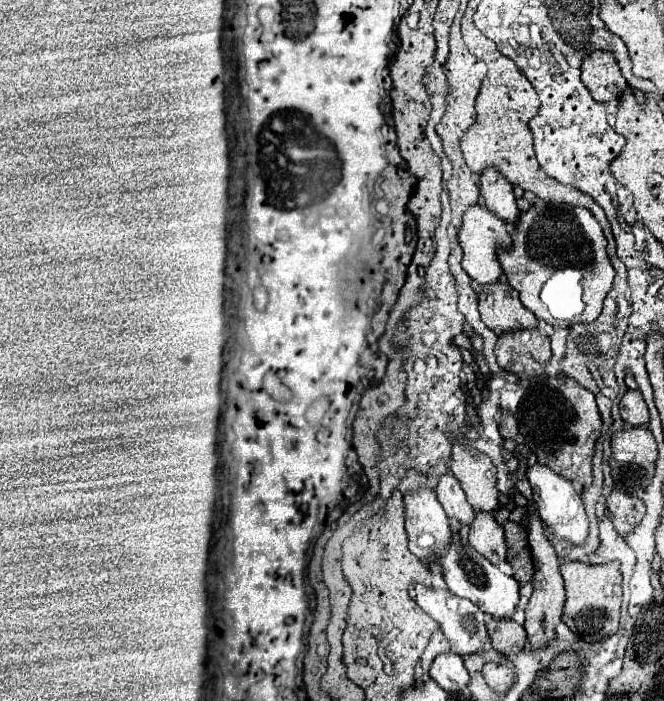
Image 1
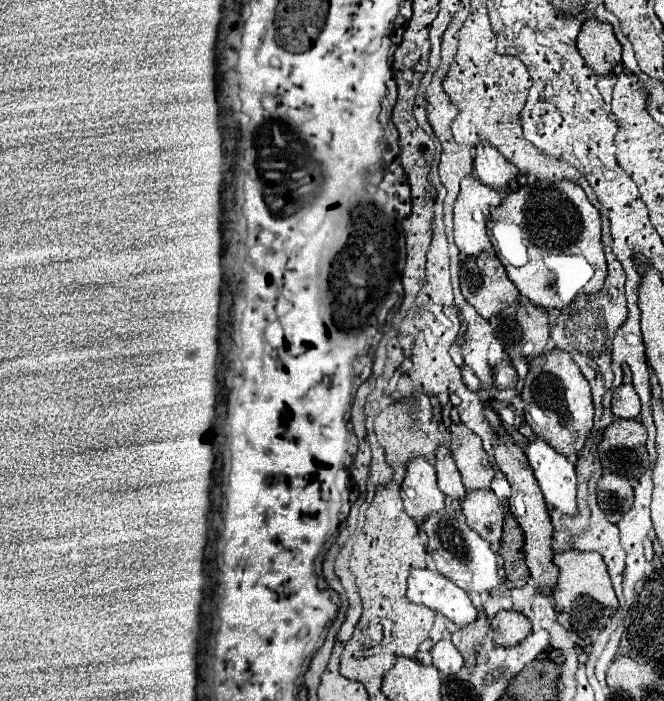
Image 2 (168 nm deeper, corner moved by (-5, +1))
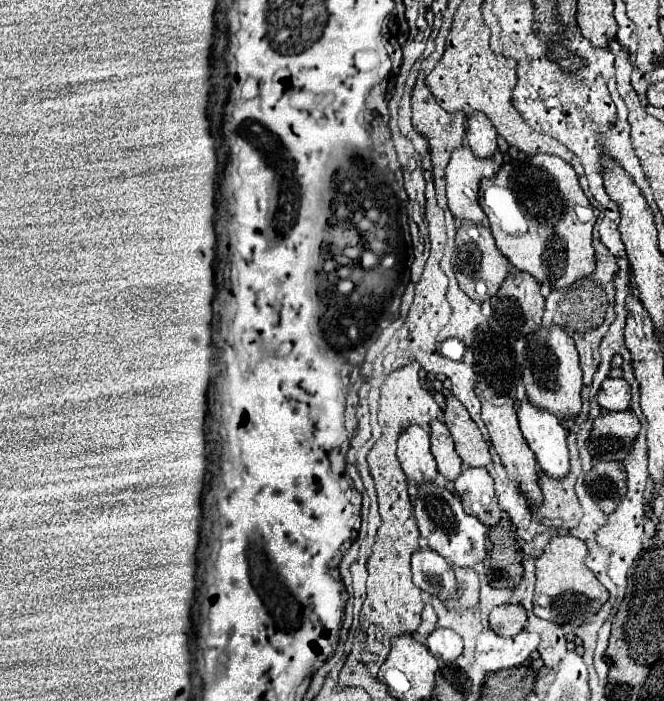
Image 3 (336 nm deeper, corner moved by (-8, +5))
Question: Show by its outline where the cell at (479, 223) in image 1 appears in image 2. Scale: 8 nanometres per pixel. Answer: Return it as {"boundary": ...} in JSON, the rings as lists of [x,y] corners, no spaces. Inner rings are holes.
{"boundary":[[[475,176],[461,178],[461,192],[453,206],[455,244],[465,254],[493,250],[487,236],[489,208],[501,204],[501,192],[481,184]]]}

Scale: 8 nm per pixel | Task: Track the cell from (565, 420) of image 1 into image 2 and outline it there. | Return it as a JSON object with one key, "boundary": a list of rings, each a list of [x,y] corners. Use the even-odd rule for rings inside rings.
{"boundary":[[[553,348],[537,358],[531,358],[521,396],[523,400],[527,400],[527,408],[533,400],[547,416],[547,428],[543,430],[539,424],[533,422],[533,418],[525,410],[525,422],[533,428],[533,432],[537,432],[537,436],[545,436],[545,440],[549,440],[549,444],[553,444],[553,448],[557,448],[559,452],[565,452],[567,458],[581,452],[583,442],[593,426],[593,404],[589,382],[581,374],[579,366],[573,362],[569,352]]]}

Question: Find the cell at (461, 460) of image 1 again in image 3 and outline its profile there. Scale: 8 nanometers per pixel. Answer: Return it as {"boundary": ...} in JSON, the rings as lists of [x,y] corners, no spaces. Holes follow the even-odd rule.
{"boundary":[[[454,396],[446,398],[444,422],[454,438],[456,452],[466,466],[486,468],[492,462],[488,444],[482,440],[480,428],[468,416],[468,410],[464,408],[464,404],[460,400],[456,400]]]}

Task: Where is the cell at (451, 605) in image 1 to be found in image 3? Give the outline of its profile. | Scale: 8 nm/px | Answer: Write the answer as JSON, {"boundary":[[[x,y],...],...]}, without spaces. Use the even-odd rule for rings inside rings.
{"boundary":[[[422,546],[412,556],[412,576],[414,584],[428,592],[436,594],[440,600],[452,600],[458,598],[458,584],[454,578],[454,570],[446,564],[446,560],[432,552],[430,548]]]}

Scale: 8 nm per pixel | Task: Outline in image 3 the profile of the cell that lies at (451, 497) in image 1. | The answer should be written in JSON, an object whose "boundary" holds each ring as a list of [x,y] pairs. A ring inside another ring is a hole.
{"boundary":[[[434,420],[430,424],[430,440],[432,440],[432,454],[434,454],[436,462],[438,462],[438,472],[446,480],[454,482],[462,472],[462,460],[454,450],[452,436],[450,436],[444,422]]]}

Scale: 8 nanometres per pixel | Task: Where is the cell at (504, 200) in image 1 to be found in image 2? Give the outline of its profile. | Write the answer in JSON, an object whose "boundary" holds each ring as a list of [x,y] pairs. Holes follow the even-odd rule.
{"boundary":[[[487,140],[479,142],[475,146],[475,158],[473,158],[473,168],[475,168],[475,174],[477,178],[491,186],[491,188],[497,188],[501,192],[507,192],[507,184],[509,180],[513,180],[517,176],[517,168],[505,160],[501,156],[501,152],[497,148],[493,148]]]}

